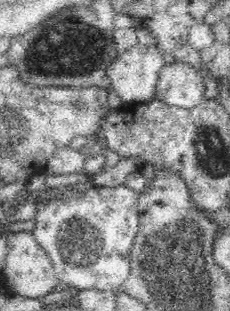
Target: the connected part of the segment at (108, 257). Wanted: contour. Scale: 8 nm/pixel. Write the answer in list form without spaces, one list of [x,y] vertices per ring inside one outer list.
[[[92,184],[92,187],[79,191],[67,189],[61,197],[49,199],[37,206],[35,241],[45,250],[52,261],[56,277],[69,292],[89,290],[120,289],[131,270],[131,250],[138,234],[140,220],[137,214],[137,200],[140,193],[125,184],[107,187]]]

